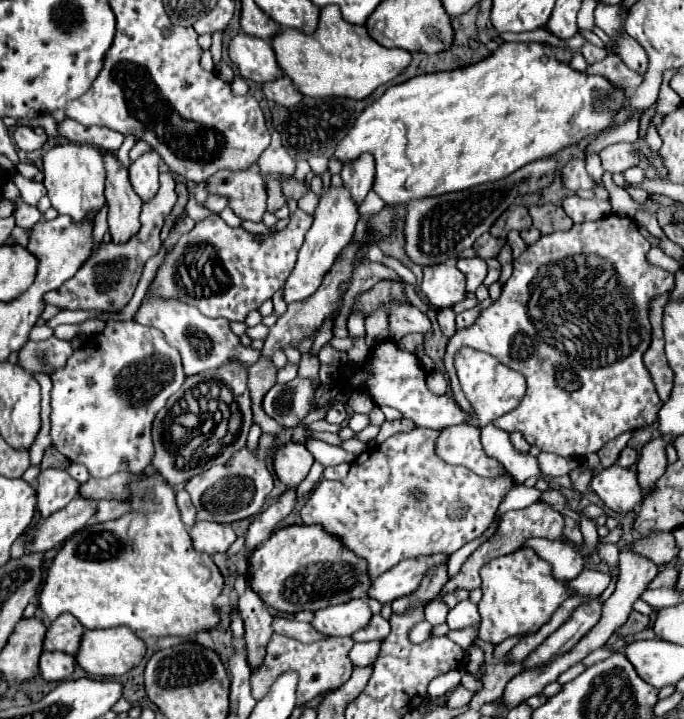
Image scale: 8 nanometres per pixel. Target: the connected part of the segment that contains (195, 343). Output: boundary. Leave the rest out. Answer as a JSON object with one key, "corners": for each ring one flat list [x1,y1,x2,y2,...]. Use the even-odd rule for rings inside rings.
{"corners":[[147,293,141,307,137,309,133,321,163,331,169,345,181,353,187,375,195,375,205,369,221,367,225,361,231,361,231,359,239,359,245,365,253,365,259,359,259,355,253,347,241,345,239,337,229,329,229,321,203,317,197,307,187,305,179,299,157,299,157,295]]}

